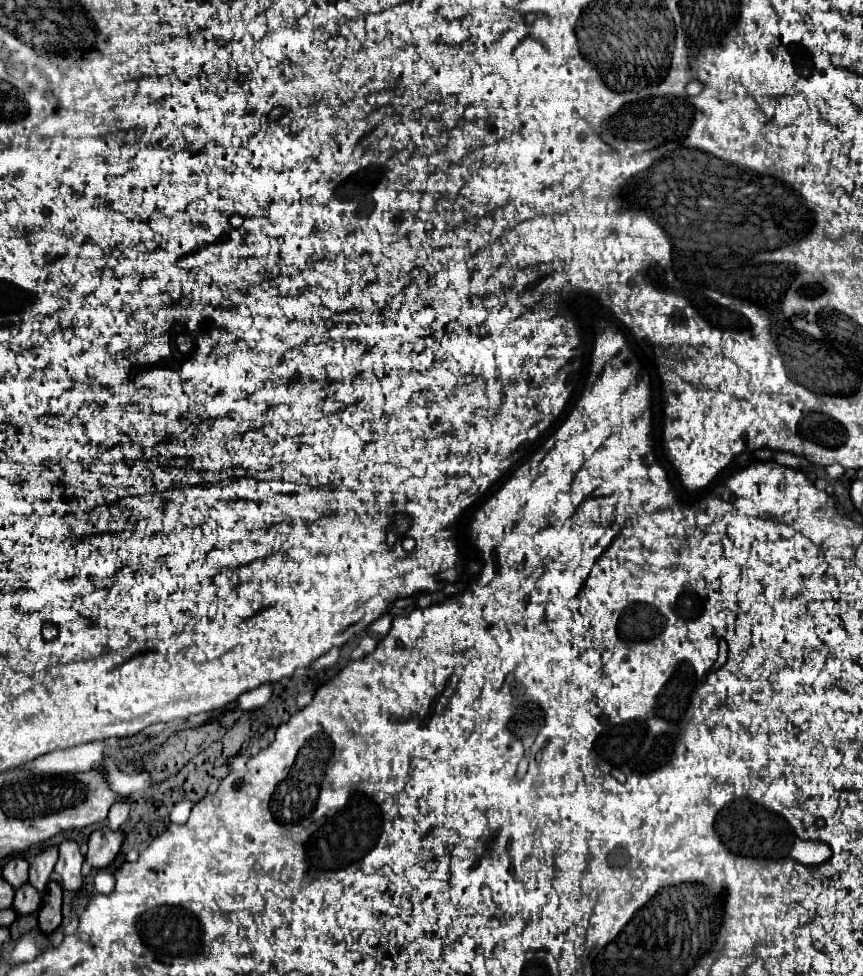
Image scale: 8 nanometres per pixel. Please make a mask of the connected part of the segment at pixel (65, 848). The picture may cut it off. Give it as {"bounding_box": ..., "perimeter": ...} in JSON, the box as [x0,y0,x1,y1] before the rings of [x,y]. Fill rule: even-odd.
{"bounding_box":[55,839,85,891],"perimeter":[[[65,839],[59,845],[59,861],[55,865],[55,879],[61,883],[63,889],[77,891],[83,883],[81,865],[85,861],[85,855],[79,849],[79,843],[73,839]]]}

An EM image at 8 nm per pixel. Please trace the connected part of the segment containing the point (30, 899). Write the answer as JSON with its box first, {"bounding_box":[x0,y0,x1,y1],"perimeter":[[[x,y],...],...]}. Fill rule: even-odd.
{"bounding_box":[13,883,41,913],"perimeter":[[[23,883],[23,887],[15,891],[13,907],[17,907],[17,913],[35,913],[39,905],[41,905],[41,893],[35,887],[31,887],[31,883]]]}

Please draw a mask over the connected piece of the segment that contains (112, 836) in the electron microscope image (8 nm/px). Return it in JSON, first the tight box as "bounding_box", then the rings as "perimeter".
{"bounding_box":[87,829,123,869],"perimeter":[[[97,829],[89,837],[89,851],[87,851],[87,863],[95,869],[107,867],[115,855],[119,853],[123,843],[123,833],[121,831],[111,831],[111,829]]]}

